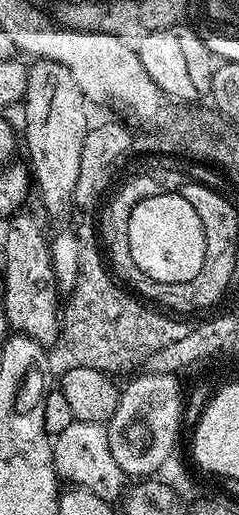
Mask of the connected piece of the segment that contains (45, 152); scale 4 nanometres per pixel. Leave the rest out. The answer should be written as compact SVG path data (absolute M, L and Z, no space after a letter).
M36 60L28 68L27 75L27 89L21 100L25 111L21 141L22 144L23 141L27 144L29 172L37 193L39 189L44 211L53 220L63 221L71 213L77 175L81 175L81 147L85 144L85 135L89 128L89 102L81 87L77 87L73 75L69 73L69 67L52 61Z

